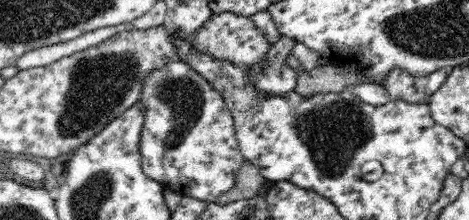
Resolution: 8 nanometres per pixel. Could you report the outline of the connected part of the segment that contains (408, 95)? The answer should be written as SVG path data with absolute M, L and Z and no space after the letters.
M396 67L388 73L384 86L388 90L389 96L394 100L427 104L431 95L434 95L436 89L446 81L448 73L450 73L450 68L442 67L438 71L432 71L430 75L416 77Z

